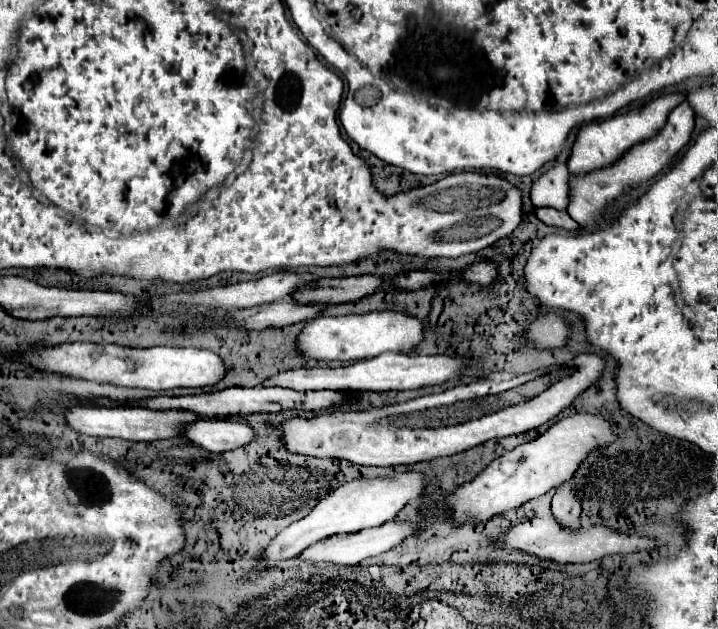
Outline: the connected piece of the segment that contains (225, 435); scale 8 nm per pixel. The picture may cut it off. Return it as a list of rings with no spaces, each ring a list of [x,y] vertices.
[[[196,420],[184,426],[182,436],[200,444],[204,450],[226,452],[248,444],[254,432],[246,424],[236,424],[232,420]]]

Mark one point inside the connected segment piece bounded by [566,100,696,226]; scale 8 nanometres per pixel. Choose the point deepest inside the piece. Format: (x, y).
(589, 192)

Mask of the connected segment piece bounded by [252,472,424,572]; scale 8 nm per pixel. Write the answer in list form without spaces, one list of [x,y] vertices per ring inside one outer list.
[[[404,472],[404,476],[392,476],[392,480],[384,478],[384,480],[346,482],[344,486],[328,494],[324,500],[320,500],[320,504],[306,518],[290,524],[280,534],[276,534],[262,552],[264,562],[252,570],[266,572],[266,570],[278,568],[280,562],[298,556],[308,544],[324,540],[326,536],[342,534],[342,532],[358,532],[364,528],[380,526],[390,518],[394,518],[406,504],[416,504],[420,494],[424,494],[424,476],[412,476],[412,472]]]

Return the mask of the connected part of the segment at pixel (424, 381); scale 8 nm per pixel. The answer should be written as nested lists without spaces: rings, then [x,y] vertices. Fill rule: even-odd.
[[[384,352],[376,358],[360,360],[344,368],[298,368],[290,372],[280,372],[262,382],[262,386],[278,386],[278,388],[290,388],[296,392],[308,392],[308,390],[334,390],[334,392],[346,392],[346,390],[416,390],[430,384],[444,384],[456,376],[460,376],[462,368],[466,366],[466,360],[452,358],[452,356],[406,356],[406,354],[394,354]]]

